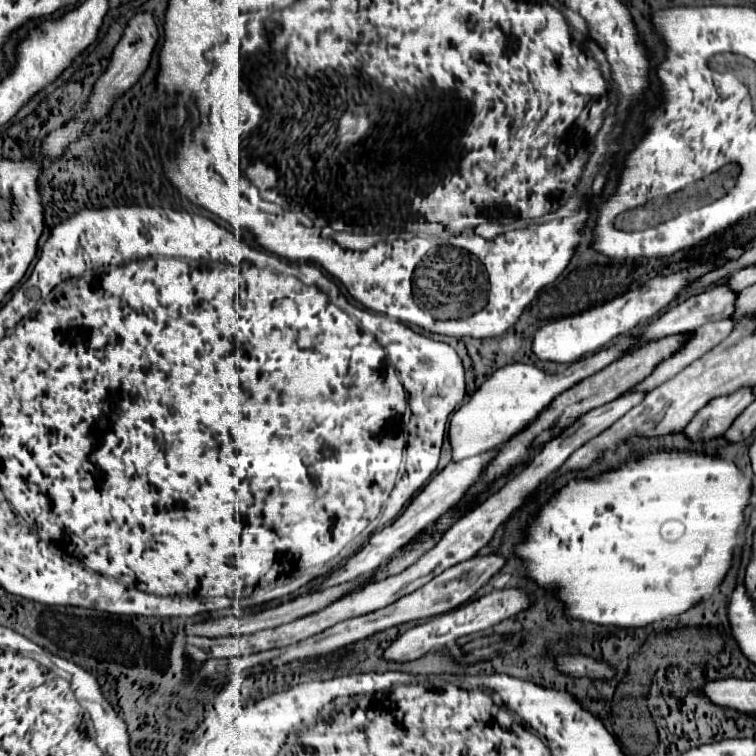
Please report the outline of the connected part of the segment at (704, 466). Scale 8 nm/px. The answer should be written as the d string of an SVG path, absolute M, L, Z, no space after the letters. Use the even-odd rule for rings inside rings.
M658 451L648 455L646 459L640 459L638 463L628 463L618 471L612 471L598 479L582 479L566 485L552 501L544 503L540 515L530 521L528 539L518 547L518 557L522 557L528 577L532 577L542 589L556 591L558 599L566 605L566 615L582 621L600 623L600 625L644 627L656 619L682 615L684 611L700 603L704 595L720 587L724 575L732 565L732 547L734 547L736 531L742 523L742 511L750 499L750 485L752 485L750 479L746 479L732 461L726 461L720 457L708 457L702 453L696 455L696 453L680 453L680 451Z

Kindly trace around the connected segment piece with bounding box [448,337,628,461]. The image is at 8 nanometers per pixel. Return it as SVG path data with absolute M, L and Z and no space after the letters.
M620 337L618 341L622 341L622 343L610 345L610 347L602 349L600 353L588 355L588 357L576 361L574 365L570 365L562 373L548 375L548 373L540 371L538 367L526 365L526 363L512 363L512 365L506 365L506 367L498 369L496 373L492 373L492 377L480 385L480 389L470 397L470 401L466 405L462 405L452 415L450 431L448 431L450 445L452 445L452 461L464 461L468 457L482 455L482 453L496 449L498 445L510 441L516 433L526 429L540 415L540 411L552 403L552 399L556 399L566 389L574 387L588 375L594 375L600 369L604 369L606 365L610 365L612 361L616 361L614 351L618 351L618 347L626 347L626 339L628 337Z

